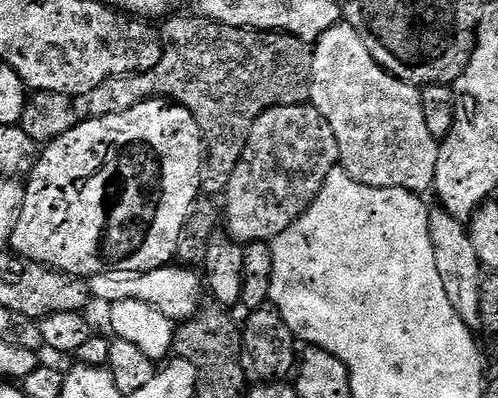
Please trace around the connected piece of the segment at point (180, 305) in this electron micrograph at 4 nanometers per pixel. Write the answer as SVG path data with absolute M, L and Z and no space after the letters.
M169 264L158 268L157 270L151 270L145 274L135 274L134 272L110 272L109 274L96 274L88 282L88 293L93 299L96 298L103 304L111 304L118 300L142 300L146 304L150 304L154 308L158 308L158 312L162 312L162 316L166 316L173 322L173 324L179 324L187 322L202 305L202 299L200 299L200 290L202 294L202 278L195 269L185 268L180 264Z

